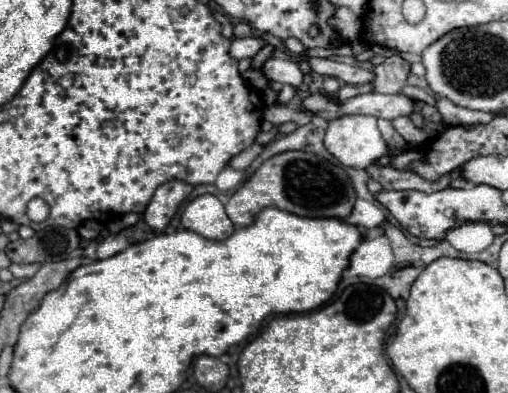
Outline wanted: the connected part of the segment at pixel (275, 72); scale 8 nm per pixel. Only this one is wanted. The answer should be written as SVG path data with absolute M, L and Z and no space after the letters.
M269 59L263 67L267 79L275 83L289 83L293 87L299 87L303 81L303 73L295 61L285 61L285 59Z

